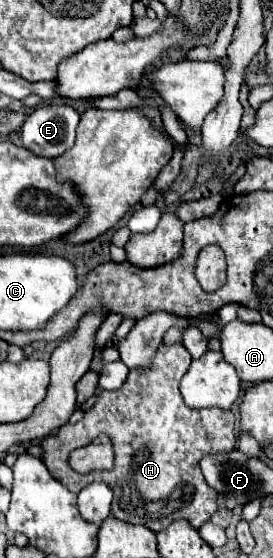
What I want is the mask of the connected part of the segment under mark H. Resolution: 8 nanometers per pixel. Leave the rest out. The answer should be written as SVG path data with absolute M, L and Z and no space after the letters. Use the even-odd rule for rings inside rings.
M160 345L152 371L144 375L138 371L130 373L118 391L98 389L94 407L86 409L76 425L66 425L40 443L40 459L50 475L74 493L94 481L108 483L114 491L112 515L126 523L146 525L154 533L168 527L174 519L186 519L196 529L206 523L216 511L216 491L204 481L198 461L206 453L234 449L234 415L218 407L192 409L184 403L178 385L190 361L192 357L184 345ZM98 435L110 437L114 467L110 471L74 471L68 465L72 449L92 443Z

